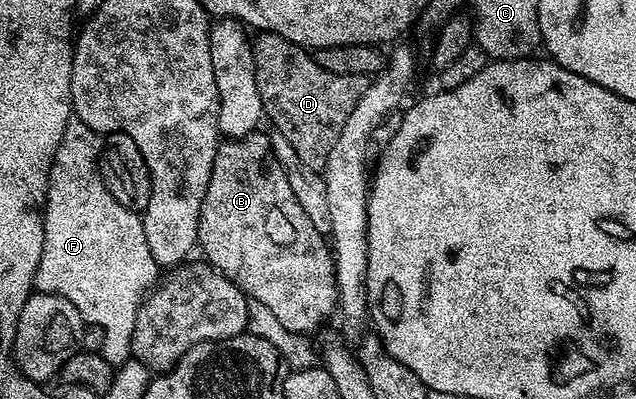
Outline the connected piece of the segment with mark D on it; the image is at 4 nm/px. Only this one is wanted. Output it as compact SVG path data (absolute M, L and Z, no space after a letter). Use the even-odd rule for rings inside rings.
M275 31L257 32L250 52L265 118L274 122L273 130L284 135L293 152L307 170L322 173L333 147L340 139L344 121L356 109L368 86L367 76L337 75L320 69L313 54L305 47L288 41Z

